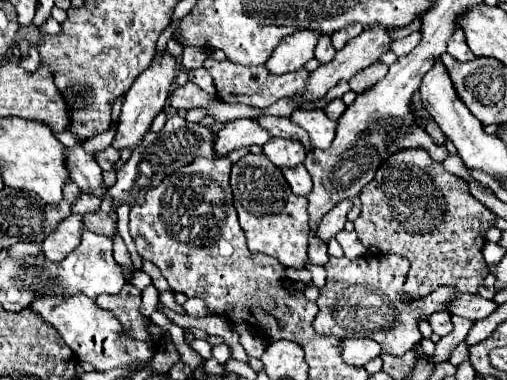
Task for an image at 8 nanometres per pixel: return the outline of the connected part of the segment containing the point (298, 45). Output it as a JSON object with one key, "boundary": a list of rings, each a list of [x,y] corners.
{"boundary":[[[296,31],[284,37],[284,41],[278,43],[272,57],[266,61],[266,69],[274,75],[298,71],[304,63],[312,59],[312,49],[316,47],[316,41],[318,37],[312,31]]]}

